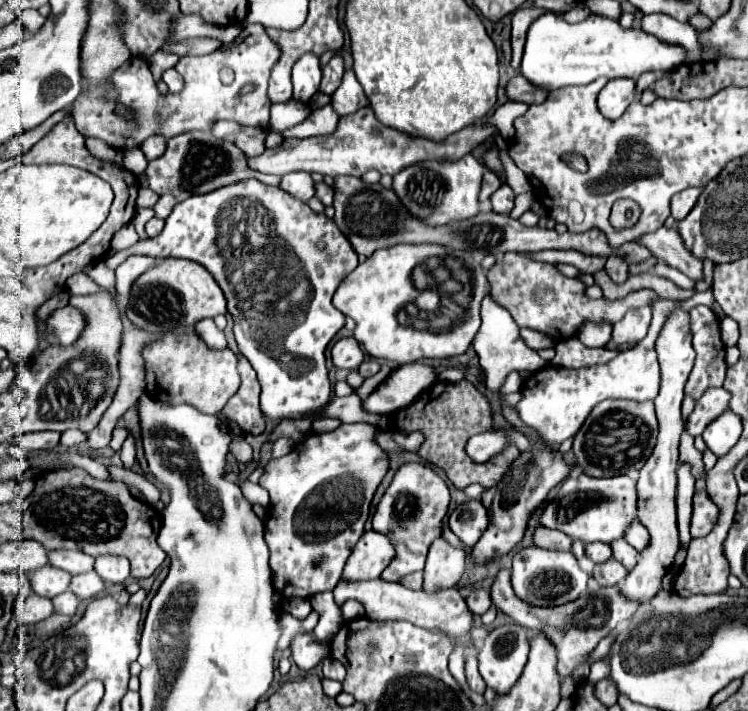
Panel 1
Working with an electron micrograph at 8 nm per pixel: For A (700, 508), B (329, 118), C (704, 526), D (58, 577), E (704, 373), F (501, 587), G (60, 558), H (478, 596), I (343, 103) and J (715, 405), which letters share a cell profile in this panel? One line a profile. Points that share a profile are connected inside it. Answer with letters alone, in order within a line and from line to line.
A C
B
D
E
F
G
H
I
J

